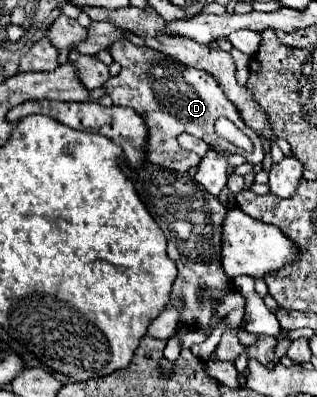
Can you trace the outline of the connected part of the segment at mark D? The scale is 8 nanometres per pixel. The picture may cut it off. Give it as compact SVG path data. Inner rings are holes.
M116 39L108 47L108 53L116 63L122 65L122 71L118 77L110 77L102 87L112 97L114 105L132 107L144 119L148 127L148 145L146 145L148 161L180 173L186 173L190 167L198 167L200 157L192 151L182 149L176 141L180 133L190 133L194 137L204 139L212 149L220 147L232 153L242 153L246 161L252 165L262 163L264 147L258 135L242 123L238 109L234 107L234 103L230 103L230 99L226 99L226 93L222 91L222 87L218 87L218 81L214 81L210 73L198 71L194 67L186 67L184 63L178 63L176 59L170 59L168 55L162 55L160 51L154 51L150 47L136 47L128 39ZM218 117L230 119L244 135L250 137L250 141L254 143L252 153L246 153L244 149L216 135L214 123Z

